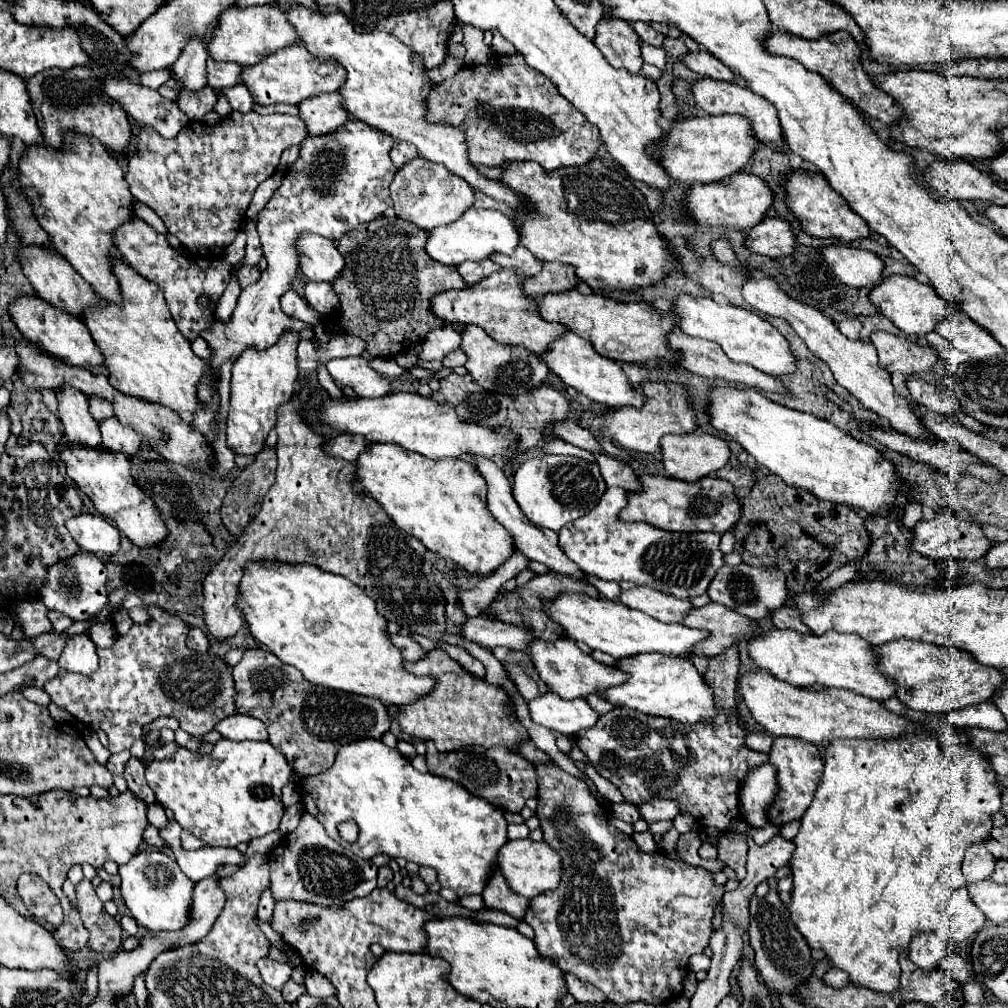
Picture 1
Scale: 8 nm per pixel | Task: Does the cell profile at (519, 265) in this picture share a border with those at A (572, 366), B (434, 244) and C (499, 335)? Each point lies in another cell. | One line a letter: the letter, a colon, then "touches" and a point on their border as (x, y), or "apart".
A: apart
B: touches (504, 253)
C: touches (514, 271)

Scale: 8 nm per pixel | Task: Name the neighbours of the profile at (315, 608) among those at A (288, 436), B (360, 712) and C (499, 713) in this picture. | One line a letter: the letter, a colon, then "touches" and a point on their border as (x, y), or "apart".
A: touches (310, 564)
B: touches (321, 684)
C: touches (415, 675)

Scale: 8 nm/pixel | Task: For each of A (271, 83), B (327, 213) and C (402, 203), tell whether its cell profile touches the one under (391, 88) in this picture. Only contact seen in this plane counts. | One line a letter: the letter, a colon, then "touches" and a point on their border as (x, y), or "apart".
A: touches (326, 60)
B: touches (373, 127)
C: touches (447, 170)

